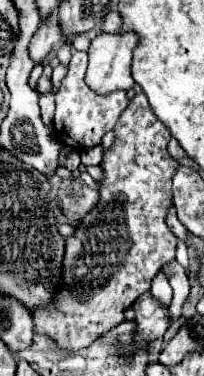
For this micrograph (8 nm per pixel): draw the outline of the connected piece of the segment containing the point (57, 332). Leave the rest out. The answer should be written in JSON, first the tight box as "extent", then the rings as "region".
{"extent":[33,93,181,349],"region":[[[137,93],[129,101],[129,107],[121,113],[117,125],[113,127],[113,133],[115,141],[107,149],[101,163],[105,177],[101,181],[103,187],[99,191],[99,203],[67,239],[61,295],[57,297],[57,303],[41,307],[33,315],[35,331],[51,335],[65,349],[87,347],[97,339],[97,335],[121,323],[125,319],[125,309],[131,307],[141,293],[149,291],[153,275],[165,263],[173,261],[177,251],[177,237],[167,225],[167,211],[173,207],[171,179],[181,165],[167,151],[167,143],[171,139],[169,129],[153,115],[147,97],[143,93]]]}

